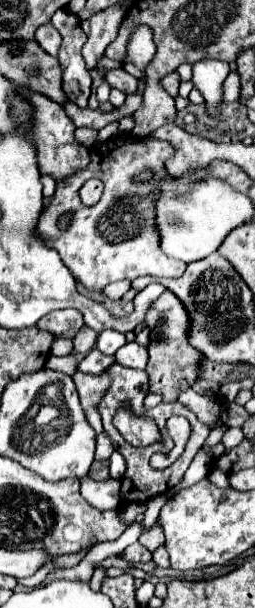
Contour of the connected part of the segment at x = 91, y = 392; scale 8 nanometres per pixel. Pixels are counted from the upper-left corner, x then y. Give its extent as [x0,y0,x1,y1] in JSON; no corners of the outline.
[73,372,111,434]

